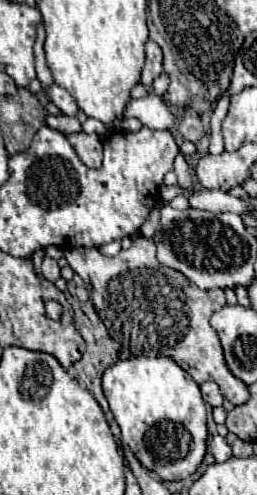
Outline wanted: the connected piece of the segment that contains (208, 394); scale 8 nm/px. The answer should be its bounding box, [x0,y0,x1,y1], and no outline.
[200,383,224,407]

